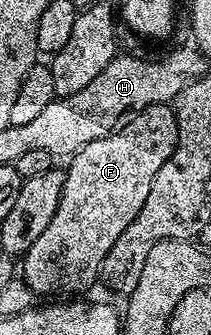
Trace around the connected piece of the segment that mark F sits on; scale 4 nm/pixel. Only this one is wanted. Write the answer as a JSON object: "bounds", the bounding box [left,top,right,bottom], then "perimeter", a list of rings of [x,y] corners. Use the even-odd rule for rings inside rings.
{"bounds":[21,104,179,295],"perimeter":[[[170,104],[151,105],[134,114],[114,133],[101,139],[93,139],[93,143],[85,143],[81,151],[71,154],[65,165],[57,211],[53,211],[49,227],[45,227],[41,235],[37,235],[37,243],[33,243],[33,247],[29,247],[29,251],[21,258],[22,280],[26,281],[36,295],[43,293],[83,295],[91,284],[99,281],[101,259],[109,255],[109,247],[117,243],[117,235],[121,235],[121,231],[125,231],[125,227],[129,227],[133,219],[137,219],[137,211],[141,211],[145,204],[145,199],[149,196],[149,187],[153,187],[157,171],[161,171],[169,155],[173,155],[178,138],[179,128],[174,108]]]}

